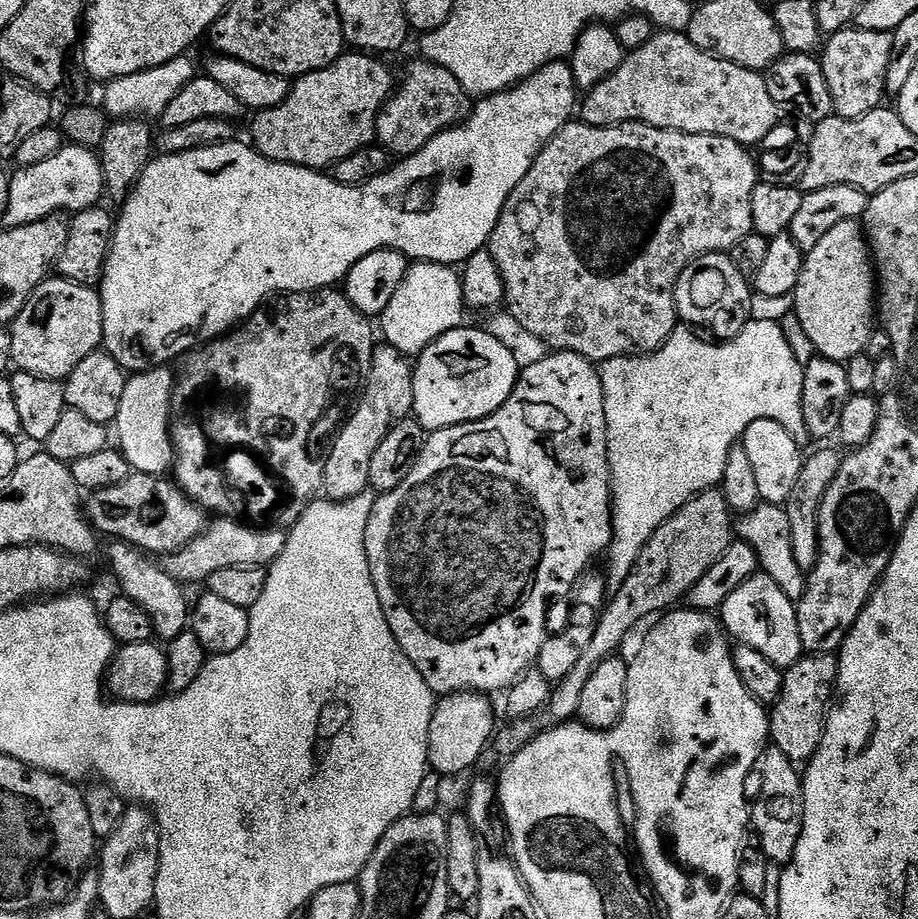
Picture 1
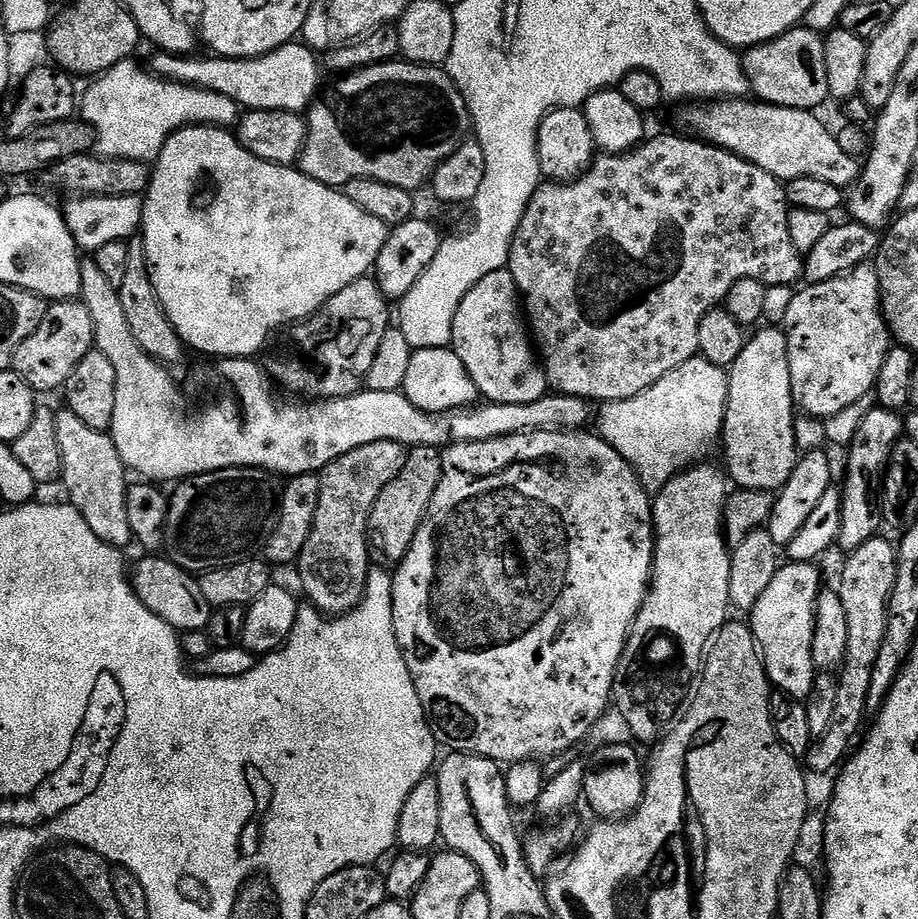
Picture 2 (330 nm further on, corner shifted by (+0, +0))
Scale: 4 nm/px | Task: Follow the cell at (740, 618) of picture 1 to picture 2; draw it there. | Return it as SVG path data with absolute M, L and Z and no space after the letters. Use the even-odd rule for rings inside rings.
M788 562L785 565L785 568L784 565L777 567L774 578L756 599L750 613L750 627L756 637L756 646L760 650L771 687L793 696L795 700L805 701L818 675L812 657L812 622L816 613L816 596L822 591L822 583L820 584L820 572L815 563Z

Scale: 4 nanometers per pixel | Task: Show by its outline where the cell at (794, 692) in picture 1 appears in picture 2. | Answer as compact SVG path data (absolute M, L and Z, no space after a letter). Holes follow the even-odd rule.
M877 534L872 539L862 542L858 550L847 553L845 560L848 561L840 572L838 591L842 598L842 607L846 610L850 638L846 638L846 658L838 670L840 685L838 686L838 702L834 705L834 716L830 718L830 726L824 736L819 737L808 750L806 768L809 773L828 772L831 768L839 769L852 738L860 728L860 722L864 716L866 717L870 674L874 670L874 658L878 658L878 650L882 646L882 638L886 632L888 599L898 572L897 545L893 541L891 544L890 541L883 540L882 536Z

